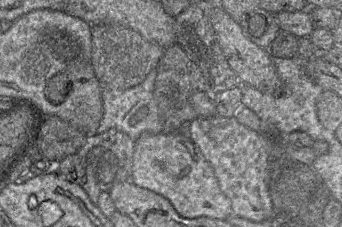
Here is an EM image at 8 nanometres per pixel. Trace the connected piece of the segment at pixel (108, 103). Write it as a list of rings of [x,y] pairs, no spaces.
[[[154,68],[144,81],[135,87],[125,91],[102,89],[103,116],[95,133],[101,134],[110,129],[115,129],[136,141],[143,133],[158,134],[164,132],[164,126],[161,123],[158,106],[154,98],[156,77],[157,68]]]

